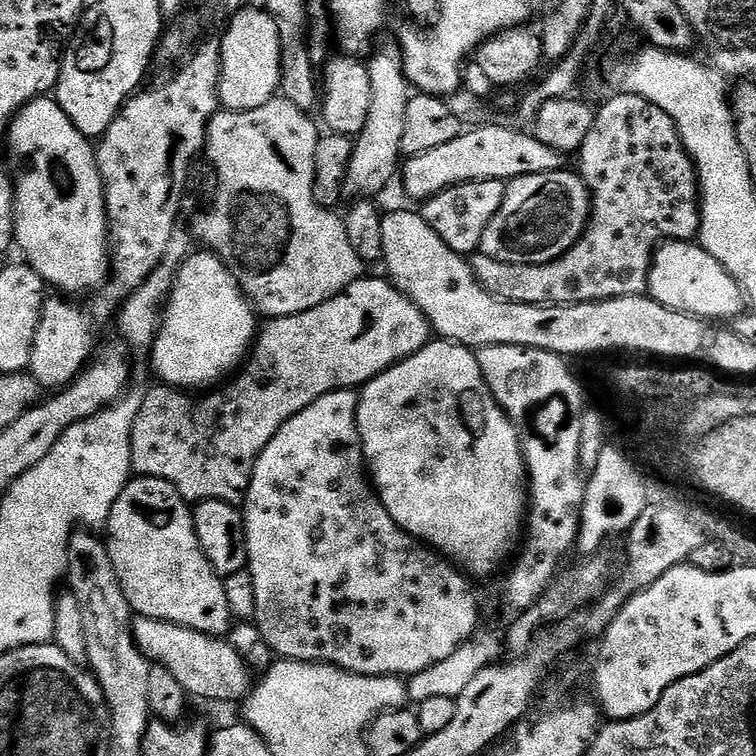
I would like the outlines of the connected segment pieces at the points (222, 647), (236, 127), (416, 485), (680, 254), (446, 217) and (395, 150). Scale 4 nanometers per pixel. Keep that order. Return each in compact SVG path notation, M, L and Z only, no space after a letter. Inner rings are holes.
M136 616L132 634L140 653L153 665L170 670L187 690L189 697L200 700L243 701L254 684L254 676L246 661L230 646L227 639L207 636L193 628L183 628L170 622Z
M273 98L262 106L254 110L245 112L229 112L227 110L217 110L212 115L212 120L208 124L208 129L204 135L204 146L202 156L208 159L208 164L212 167L212 172L216 175L216 189L212 192L212 205L205 212L200 212L190 223L190 231L197 241L200 240L207 251L212 252L220 259L232 272L244 295L251 301L252 307L261 317L275 318L278 316L297 316L299 312L305 312L321 304L324 300L329 300L331 296L338 295L342 290L350 287L355 280L361 279L365 275L365 261L361 260L354 246L350 246L350 238L346 238L346 226L343 219L333 209L318 206L314 198L314 146L318 146L321 133L316 132L316 124L309 113L298 110L293 103L283 98Z
M443 338L433 339L410 358L398 362L392 368L374 377L369 384L363 385L359 389L356 401L356 429L360 435L364 463L370 473L374 491L379 496L382 506L386 506L390 518L394 518L394 522L403 532L409 532L411 536L447 558L453 565L459 566L472 578L494 575L499 570L500 563L504 559L507 561L517 551L518 541L526 528L526 505L530 499L526 491L524 455L520 449L516 428L493 398L488 383L484 381L482 370L478 366L476 352L468 345L456 344L452 340Z
M674 240L661 243L652 257L652 269L648 272L647 295L662 306L675 312L698 316L705 322L728 322L741 315L746 308L746 297L738 282L714 258L696 242Z
M471 180L450 186L423 201L424 221L442 242L446 242L446 246L450 246L450 250L461 254L475 253L482 242L482 234L486 234L486 226L490 226L494 214L498 214L502 206L505 187L503 180Z
M395 47L384 48L381 52L373 51L371 53L372 60L367 61L368 73L370 74L370 82L372 83L372 93L370 94L370 112L366 114L366 126L362 126L362 130L354 137L354 154L350 158L350 170L348 171L348 177L344 183L344 191L349 197L352 198L376 198L379 197L379 192L387 186L392 180L392 175L397 175L398 169L402 164L402 157L400 155L400 147L402 146L402 133L403 127L406 126L406 106L408 105L408 98L410 95L410 85L408 83L408 76L404 73L404 58L400 55L399 51Z

